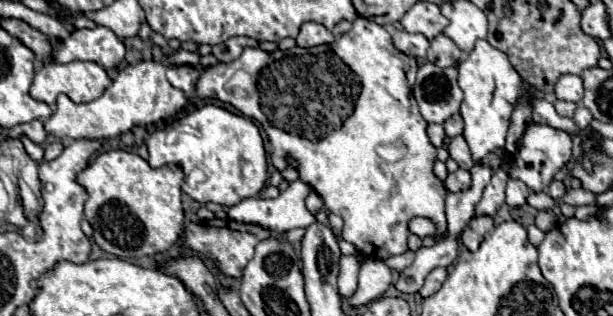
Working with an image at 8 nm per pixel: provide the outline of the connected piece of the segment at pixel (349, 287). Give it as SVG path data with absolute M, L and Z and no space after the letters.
M356 255L340 259L338 289L342 297L350 297L358 289L358 271L360 271L360 261Z

